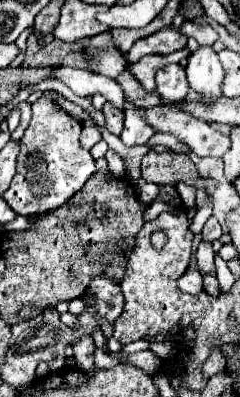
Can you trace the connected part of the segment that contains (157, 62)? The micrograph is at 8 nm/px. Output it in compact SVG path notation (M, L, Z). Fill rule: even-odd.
M182 49L182 51L176 51L172 55L148 55L148 57L142 57L138 63L130 65L130 71L132 75L136 77L136 81L146 89L146 91L154 91L154 75L158 69L162 69L164 65L168 63L180 63L182 59L188 57L188 49Z

